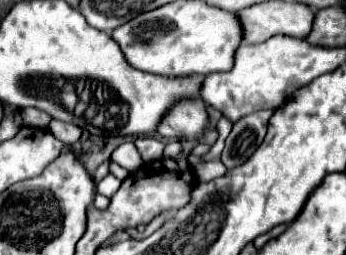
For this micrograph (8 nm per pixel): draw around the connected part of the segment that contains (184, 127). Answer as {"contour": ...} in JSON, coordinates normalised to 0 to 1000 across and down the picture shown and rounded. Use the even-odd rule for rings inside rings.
{"contour":[[[581,384],[512,392],[454,486],[454,525],[477,549],[575,541],[598,510],[598,439]]]}

